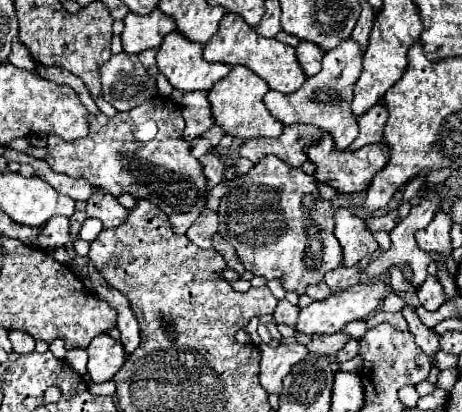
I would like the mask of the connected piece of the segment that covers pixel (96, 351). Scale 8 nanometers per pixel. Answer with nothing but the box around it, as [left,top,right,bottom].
[87,334,125,382]

